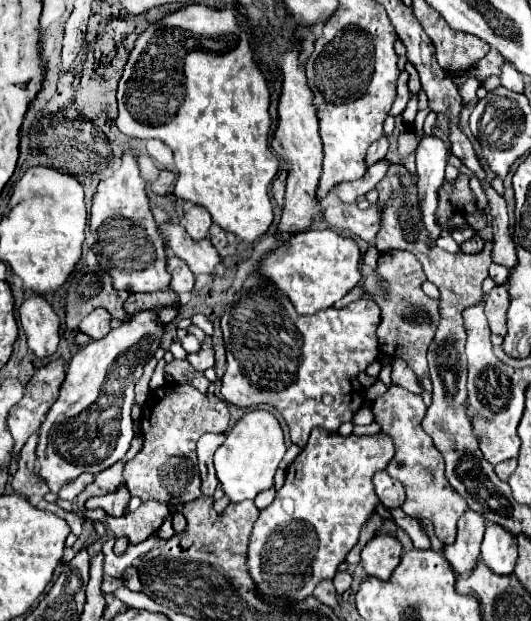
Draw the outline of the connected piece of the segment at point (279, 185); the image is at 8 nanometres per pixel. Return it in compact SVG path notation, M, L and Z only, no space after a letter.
M285 168L277 174L277 178L273 180L273 198L275 198L275 202L279 204L279 206L283 206L283 194L285 194L285 176L287 176L287 172L285 172Z

